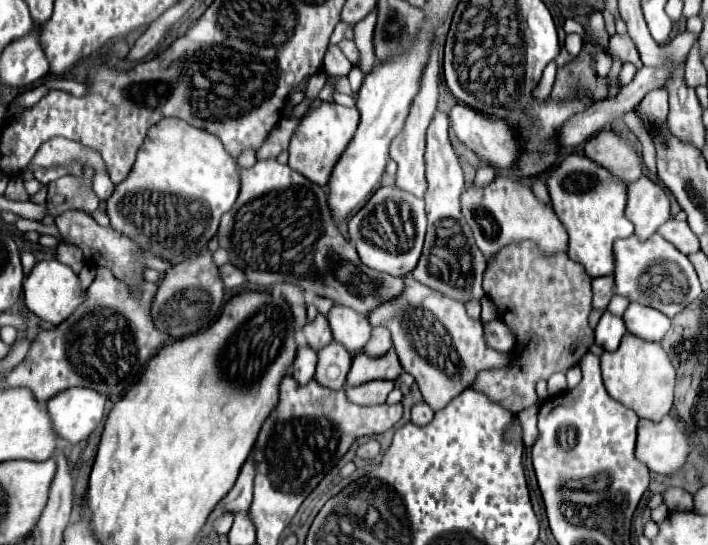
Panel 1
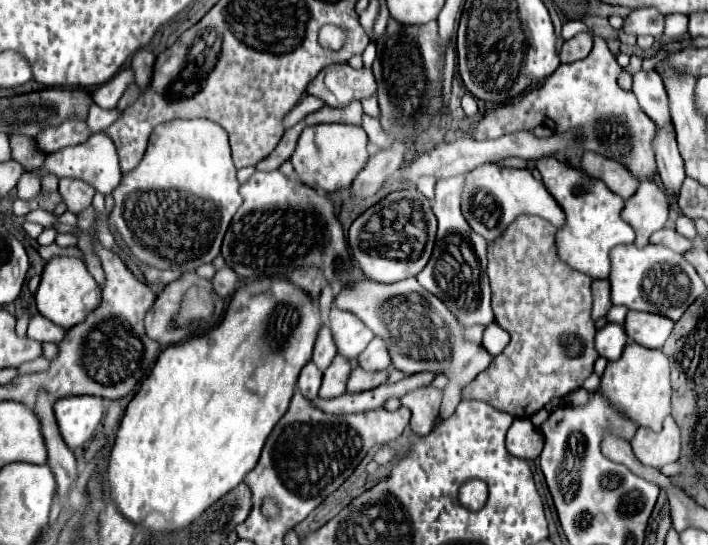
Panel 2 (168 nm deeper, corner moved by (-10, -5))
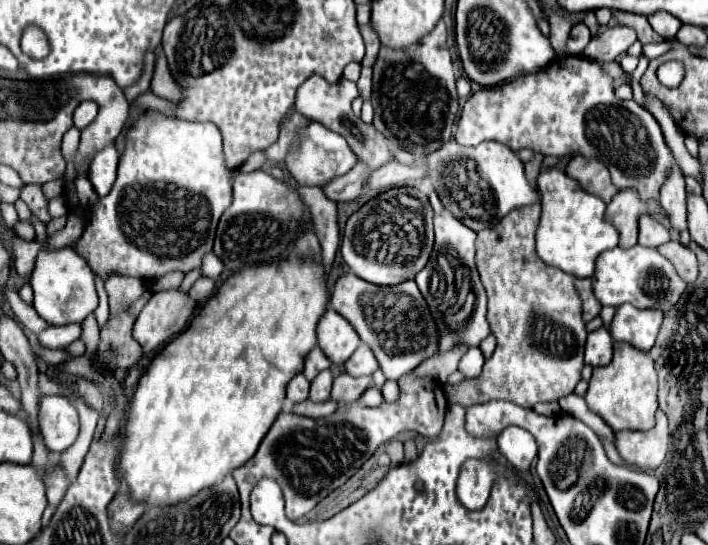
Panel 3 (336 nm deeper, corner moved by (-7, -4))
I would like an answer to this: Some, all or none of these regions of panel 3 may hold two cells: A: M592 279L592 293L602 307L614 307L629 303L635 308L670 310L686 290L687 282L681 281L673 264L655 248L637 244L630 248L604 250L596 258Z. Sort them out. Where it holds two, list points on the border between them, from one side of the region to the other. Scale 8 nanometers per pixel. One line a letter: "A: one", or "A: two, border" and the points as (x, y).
A: one

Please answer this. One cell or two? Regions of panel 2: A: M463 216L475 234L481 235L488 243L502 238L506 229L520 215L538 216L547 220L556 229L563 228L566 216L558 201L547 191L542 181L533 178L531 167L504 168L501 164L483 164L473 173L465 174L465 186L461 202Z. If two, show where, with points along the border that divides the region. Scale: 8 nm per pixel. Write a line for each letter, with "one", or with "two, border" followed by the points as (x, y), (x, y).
A: one

